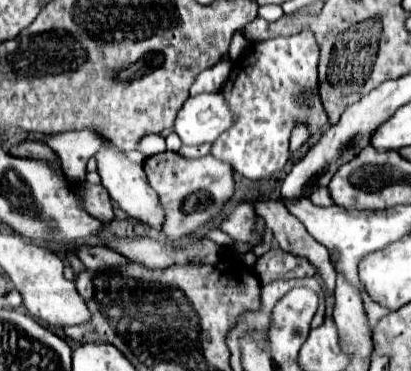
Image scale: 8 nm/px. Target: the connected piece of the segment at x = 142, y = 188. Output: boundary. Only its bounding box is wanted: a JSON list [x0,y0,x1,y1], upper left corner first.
[97,151,163,231]

